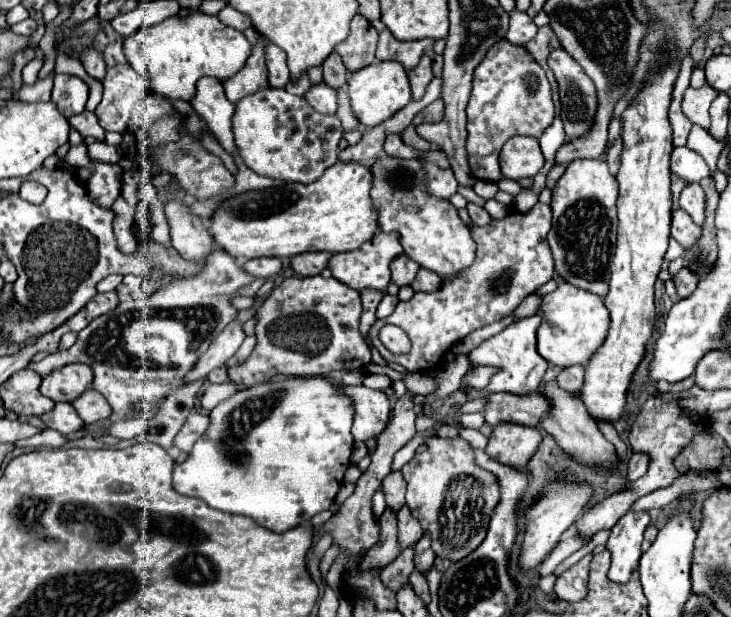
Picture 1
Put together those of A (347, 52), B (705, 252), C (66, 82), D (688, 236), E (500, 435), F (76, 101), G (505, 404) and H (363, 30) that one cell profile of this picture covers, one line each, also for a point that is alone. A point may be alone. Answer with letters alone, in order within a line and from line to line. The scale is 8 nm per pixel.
A H
B
C F
D
E
G

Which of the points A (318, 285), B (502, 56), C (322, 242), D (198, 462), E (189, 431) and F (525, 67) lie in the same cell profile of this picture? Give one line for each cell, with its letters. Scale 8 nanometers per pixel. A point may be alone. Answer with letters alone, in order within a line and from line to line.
A
B F
C
D
E

